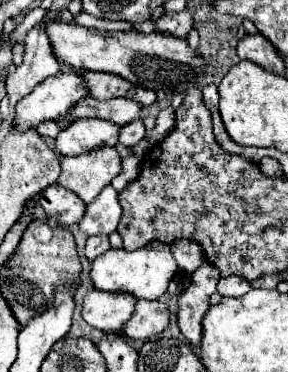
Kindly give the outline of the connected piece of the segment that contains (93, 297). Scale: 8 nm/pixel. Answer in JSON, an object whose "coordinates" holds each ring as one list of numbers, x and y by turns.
{"coordinates":[[91,290,83,300,81,316,93,328,119,332,129,320,129,314,133,314,135,302,137,300,129,298,129,294,101,294]]}

